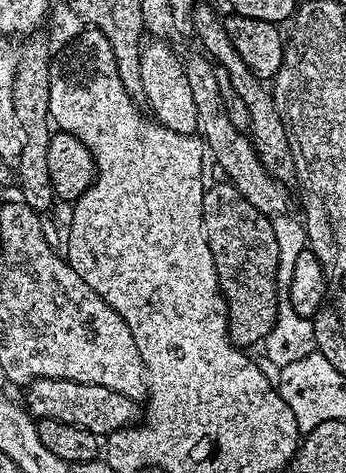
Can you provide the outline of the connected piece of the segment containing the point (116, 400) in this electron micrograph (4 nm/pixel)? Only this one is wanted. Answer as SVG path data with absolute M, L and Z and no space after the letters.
M37 379L26 386L25 408L32 417L57 419L61 423L73 423L73 427L85 427L96 435L116 433L138 422L141 405L136 398L121 395L121 391L109 391L109 387L97 387L93 383L73 383L69 379Z

